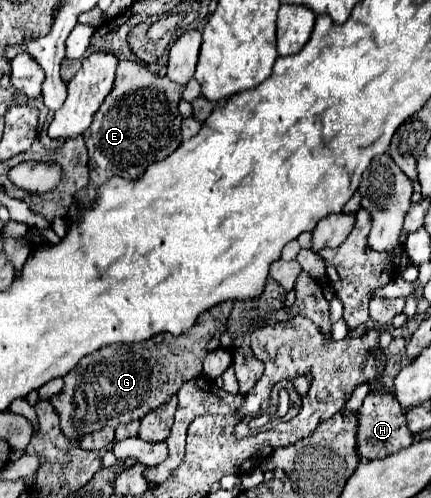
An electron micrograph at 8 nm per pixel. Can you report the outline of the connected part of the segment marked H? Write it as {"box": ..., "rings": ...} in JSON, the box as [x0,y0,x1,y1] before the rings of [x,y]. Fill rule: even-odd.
{"box":[356,387,412,459],"rings":[[[386,387],[370,391],[362,403],[362,409],[358,409],[356,417],[358,417],[356,443],[358,443],[358,453],[362,459],[384,459],[408,445],[412,445],[412,433],[406,427],[402,407],[398,405],[394,393],[390,393]]]}

